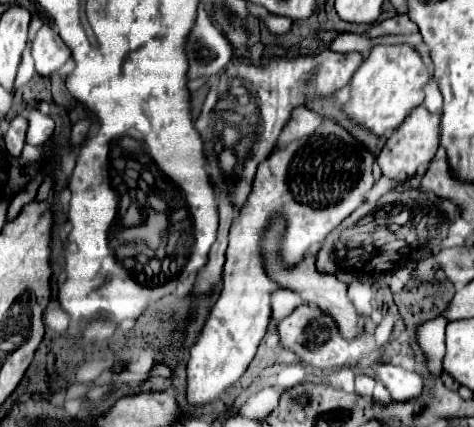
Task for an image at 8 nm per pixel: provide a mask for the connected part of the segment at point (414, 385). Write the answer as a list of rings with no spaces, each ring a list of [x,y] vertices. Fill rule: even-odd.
[[[385,363],[379,365],[375,373],[377,379],[389,389],[395,401],[411,401],[423,393],[423,379],[413,371]]]

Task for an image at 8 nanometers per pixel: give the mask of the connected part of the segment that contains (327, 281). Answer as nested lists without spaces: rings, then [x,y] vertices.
[[[275,215],[265,231],[265,237],[263,237],[263,251],[261,251],[261,257],[263,257],[263,267],[267,271],[267,275],[273,279],[273,281],[279,281],[279,285],[291,289],[291,291],[297,291],[299,297],[303,299],[305,305],[315,305],[319,307],[325,315],[329,315],[335,323],[337,323],[337,329],[339,329],[339,335],[341,337],[347,337],[347,339],[355,339],[359,335],[365,333],[365,325],[363,325],[363,315],[355,309],[355,305],[349,301],[347,297],[347,285],[343,281],[339,281],[333,273],[323,273],[317,269],[315,261],[317,261],[317,255],[315,253],[307,253],[299,263],[295,265],[283,265],[283,259],[281,259],[281,237],[283,237],[283,229],[287,227],[285,219],[281,215]]]

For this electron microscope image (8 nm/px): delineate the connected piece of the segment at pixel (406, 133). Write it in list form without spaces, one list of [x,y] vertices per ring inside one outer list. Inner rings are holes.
[[[423,105],[415,107],[407,119],[387,137],[385,147],[381,149],[377,161],[383,169],[385,177],[395,179],[399,173],[415,175],[419,165],[427,165],[433,161],[439,147],[439,113],[429,113]]]

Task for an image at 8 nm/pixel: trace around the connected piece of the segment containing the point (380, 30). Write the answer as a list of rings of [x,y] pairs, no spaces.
[[[395,15],[367,31],[369,37],[383,37],[383,35],[411,35],[417,33],[415,21],[411,21],[407,15]]]

